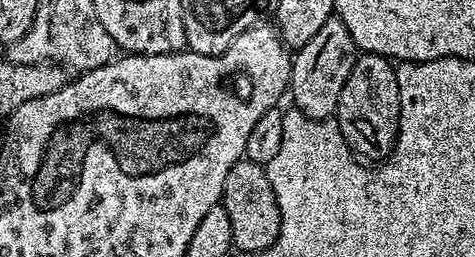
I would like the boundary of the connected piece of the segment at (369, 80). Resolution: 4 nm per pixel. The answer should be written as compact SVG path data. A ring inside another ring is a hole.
M359 54L344 89L340 89L340 101L336 122L346 144L355 156L366 161L381 161L391 154L398 142L398 118L400 117L400 93L395 64L385 55Z

